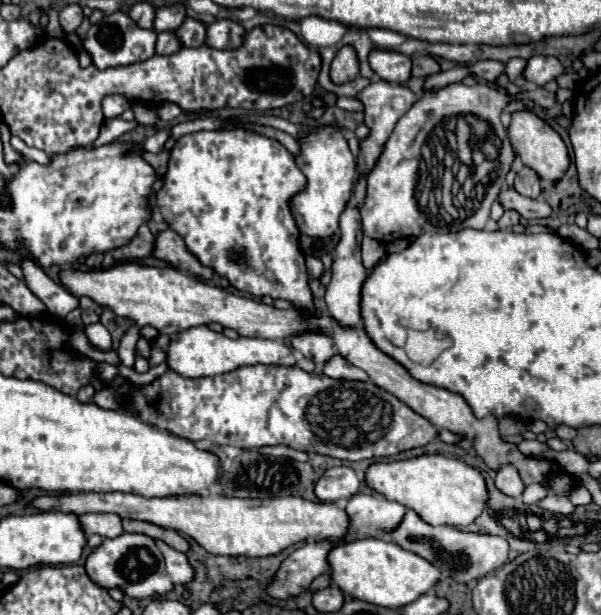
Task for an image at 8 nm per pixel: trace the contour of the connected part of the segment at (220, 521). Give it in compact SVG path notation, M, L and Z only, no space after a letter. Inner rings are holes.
M61 493L35 497L29 507L39 511L61 511L73 515L85 513L117 513L123 519L149 521L153 525L173 529L195 539L205 551L215 555L277 555L297 541L341 539L349 527L349 517L335 503L311 503L301 497L279 499L233 499L217 493L191 495L189 499L143 497L135 493Z

